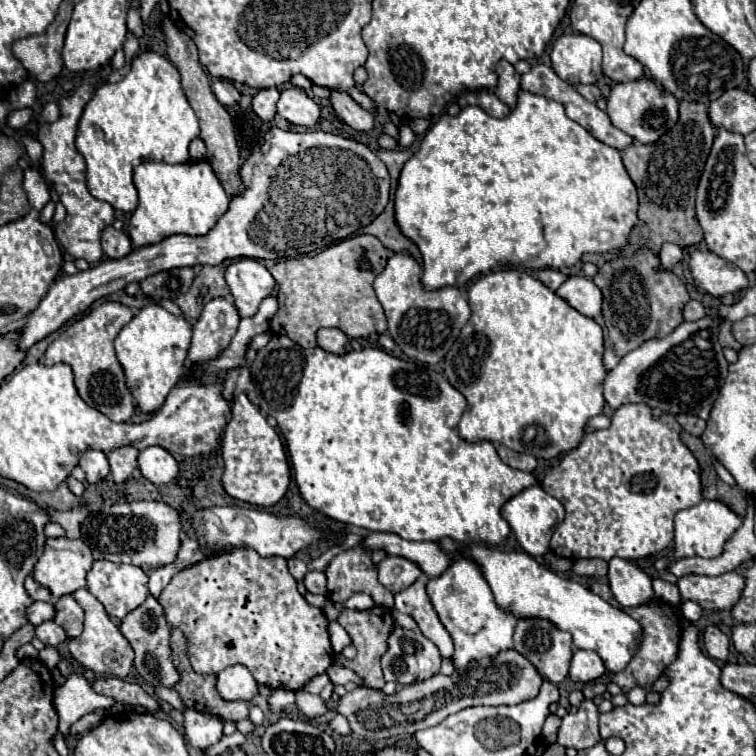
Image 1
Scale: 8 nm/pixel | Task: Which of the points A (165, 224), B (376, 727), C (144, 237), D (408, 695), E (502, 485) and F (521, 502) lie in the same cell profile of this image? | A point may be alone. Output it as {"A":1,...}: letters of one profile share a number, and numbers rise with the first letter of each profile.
{"A":1,"B":2,"C":1,"D":2,"E":3,"F":4}

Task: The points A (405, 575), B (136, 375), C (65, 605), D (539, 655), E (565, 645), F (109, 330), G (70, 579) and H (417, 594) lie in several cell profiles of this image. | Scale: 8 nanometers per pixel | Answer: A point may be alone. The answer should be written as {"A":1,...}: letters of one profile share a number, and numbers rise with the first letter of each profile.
{"A":1,"B":2,"C":3,"D":4,"E":4,"F":5,"G":6,"H":7}

